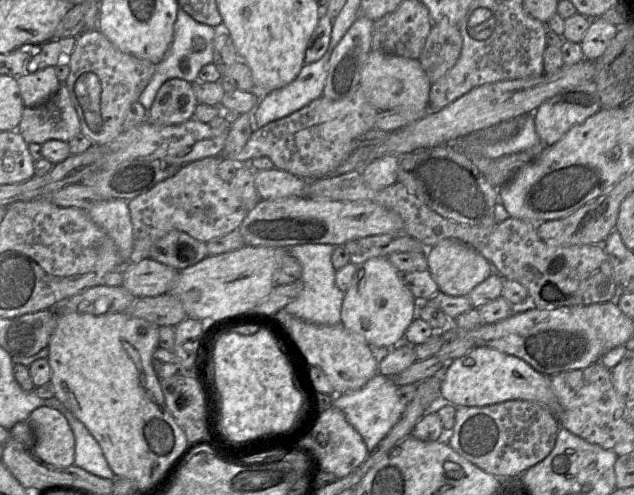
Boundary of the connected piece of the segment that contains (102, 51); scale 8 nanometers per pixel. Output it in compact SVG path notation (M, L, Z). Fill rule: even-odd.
M98 29L83 32L69 58L70 72L65 84L77 112L81 133L101 145L123 132L122 124L130 106L138 102L157 65L120 51Z

